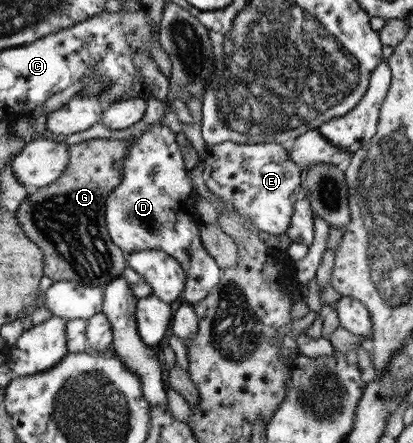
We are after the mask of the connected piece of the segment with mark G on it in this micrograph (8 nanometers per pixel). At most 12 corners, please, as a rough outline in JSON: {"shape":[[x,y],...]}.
{"shape":[[126,140],[70,148],[16,220],[43,276],[105,287],[127,267],[105,207]]}

